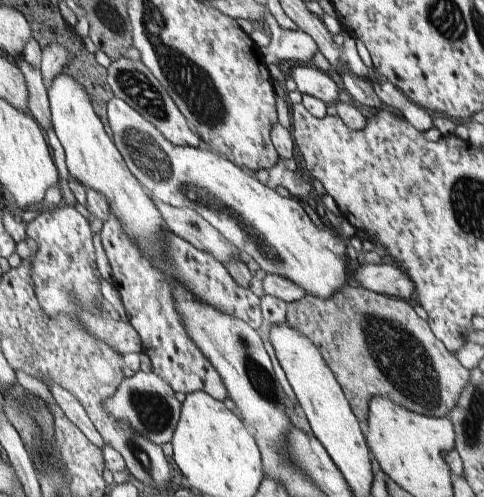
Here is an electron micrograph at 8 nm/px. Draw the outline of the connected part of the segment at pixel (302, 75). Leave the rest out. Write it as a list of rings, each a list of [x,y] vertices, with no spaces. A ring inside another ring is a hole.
[[[300,64],[294,66],[290,72],[290,78],[294,80],[298,91],[302,95],[311,95],[324,103],[337,103],[339,91],[337,84],[324,71],[319,70],[312,64]]]

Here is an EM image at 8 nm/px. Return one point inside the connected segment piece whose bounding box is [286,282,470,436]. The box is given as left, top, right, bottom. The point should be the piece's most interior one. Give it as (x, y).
(376, 345)

